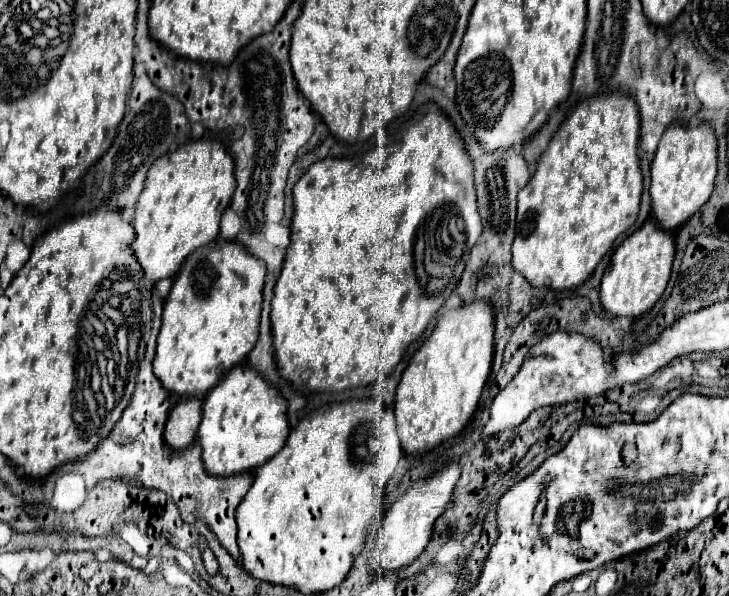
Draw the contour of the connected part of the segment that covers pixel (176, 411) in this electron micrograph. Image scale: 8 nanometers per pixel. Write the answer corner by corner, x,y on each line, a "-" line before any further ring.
182,398
170,412
164,440
168,446
180,450
190,446
196,440
196,430
202,420
202,400
200,398

